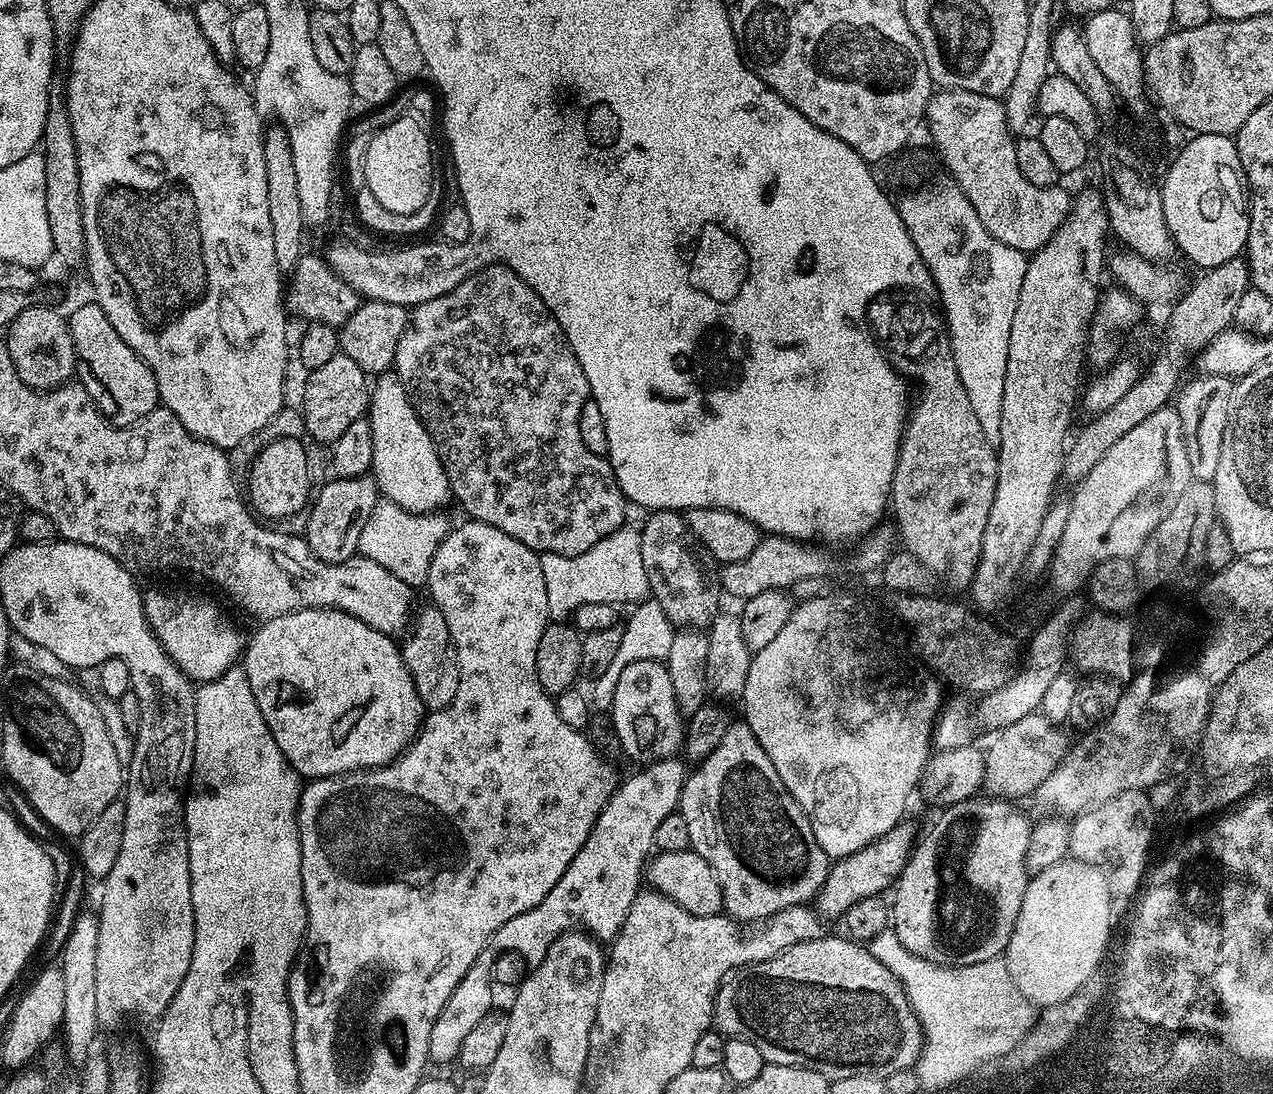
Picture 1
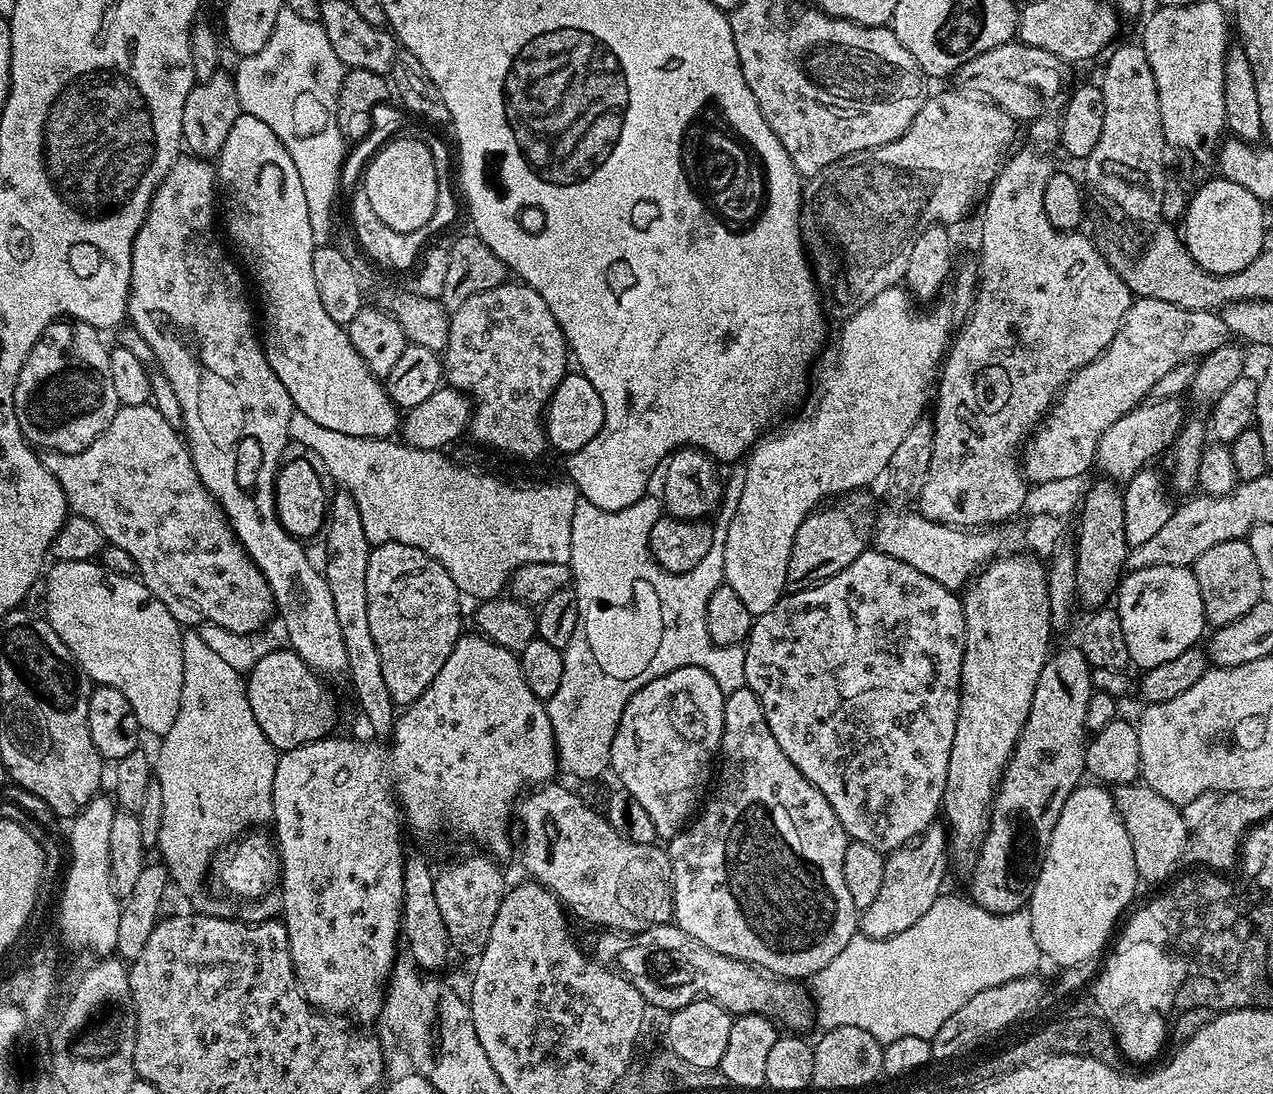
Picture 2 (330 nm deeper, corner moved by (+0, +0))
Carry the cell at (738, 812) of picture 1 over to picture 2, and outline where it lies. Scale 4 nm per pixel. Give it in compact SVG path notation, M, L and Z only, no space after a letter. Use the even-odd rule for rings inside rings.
M746 686L727 693L724 697L724 729L718 756L720 785L717 786L716 793L714 788L695 819L666 844L666 851L672 863L674 923L677 928L690 934L690 938L702 942L702 946L723 956L746 962L777 978L797 982L811 978L815 972L822 970L822 966L834 962L834 958L838 958L838 953L842 951L842 946L846 946L846 942L850 942L850 938L858 932L858 909L850 899L846 878L842 878L842 858L846 858L846 846L850 838L842 822L838 822L838 814L830 810L830 802L826 802L824 795L801 774L798 766L794 766L794 762L790 762L790 758L782 754L782 746L778 746L774 734L770 734L770 726L766 726L766 714L762 710L762 702L758 702L758 698Z

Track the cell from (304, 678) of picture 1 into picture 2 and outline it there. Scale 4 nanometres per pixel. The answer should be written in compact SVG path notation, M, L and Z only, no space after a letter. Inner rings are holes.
M284 648L277 652L265 651L246 673L246 683L250 710L254 710L262 734L266 734L280 752L289 752L303 744L325 739L336 720L336 708L331 694L320 689L321 677L297 652Z

